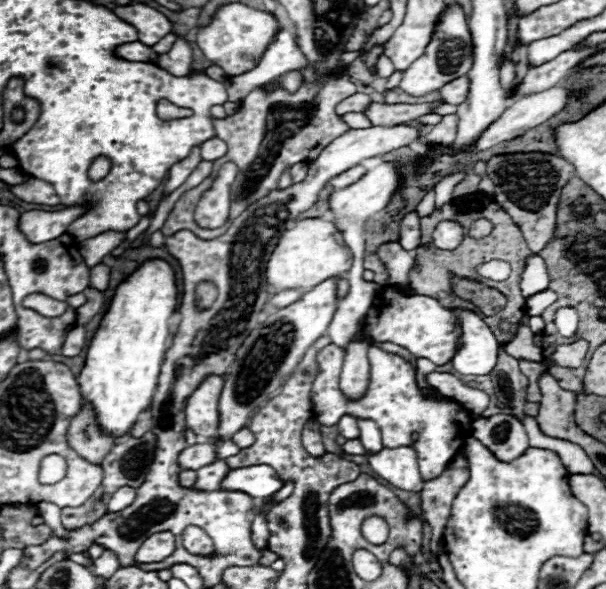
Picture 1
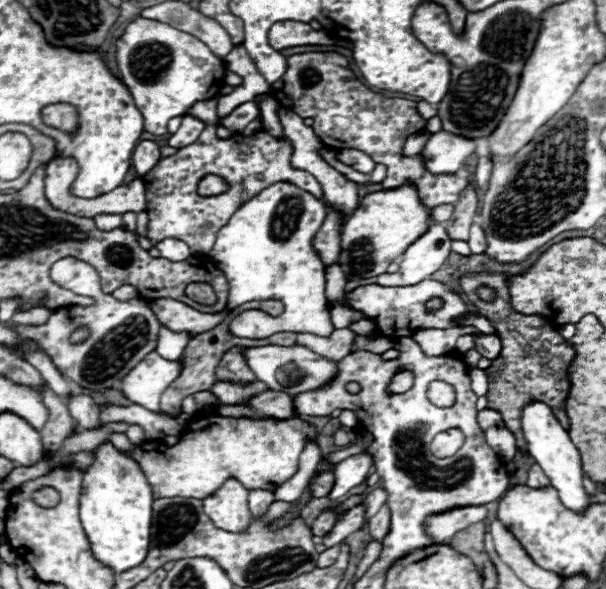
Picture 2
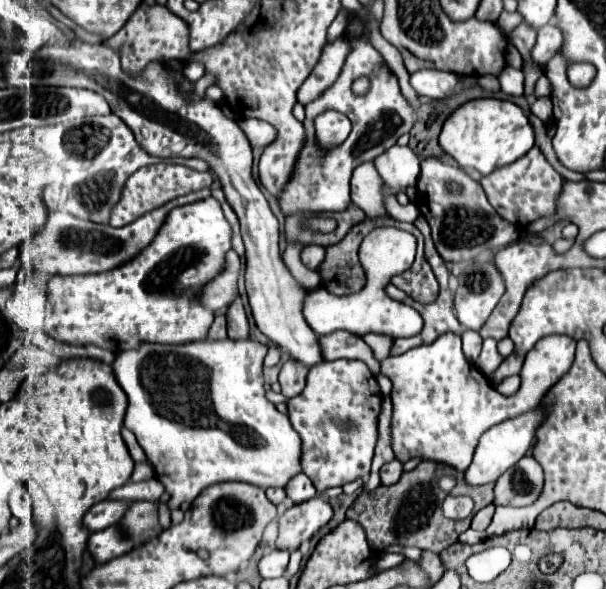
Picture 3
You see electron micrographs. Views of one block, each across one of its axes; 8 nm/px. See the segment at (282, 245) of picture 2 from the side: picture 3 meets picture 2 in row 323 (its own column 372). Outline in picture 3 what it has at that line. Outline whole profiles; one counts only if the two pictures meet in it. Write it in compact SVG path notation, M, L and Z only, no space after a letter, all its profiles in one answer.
M384 280L384 286L366 284L360 292L348 294L348 296L336 296L324 287L317 288L306 294L304 318L308 326L316 332L316 336L326 336L336 330L346 330L358 336L364 336L368 332L378 332L378 334L388 334L392 338L418 334L418 312L386 296L386 284L388 284L386 280Z

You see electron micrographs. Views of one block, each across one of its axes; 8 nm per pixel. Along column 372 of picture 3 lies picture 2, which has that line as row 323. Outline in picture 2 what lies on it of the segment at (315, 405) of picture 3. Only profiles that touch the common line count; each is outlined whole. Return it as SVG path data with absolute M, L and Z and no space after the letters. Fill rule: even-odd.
M424 280L418 282L416 286L380 286L380 284L368 284L368 286L358 286L352 292L346 294L346 302L350 306L356 306L364 314L372 318L372 322L378 326L376 334L384 338L402 338L402 336L412 336L420 328L454 328L454 318L460 314L466 314L468 308L462 302L460 294L450 292L444 284L436 280ZM432 298L442 298L444 306L436 312L426 312L426 302Z

